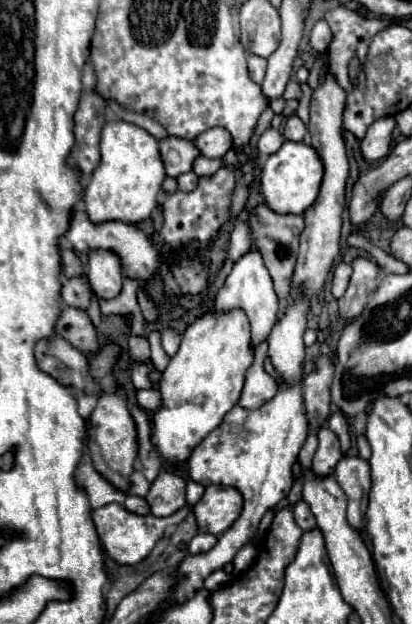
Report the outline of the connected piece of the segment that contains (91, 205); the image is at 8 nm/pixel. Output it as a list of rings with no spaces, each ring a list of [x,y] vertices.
[[[122,120],[108,122],[102,128],[100,154],[100,164],[94,170],[84,192],[86,214],[90,216],[90,220],[94,224],[110,220],[136,224],[150,218],[152,210],[158,206],[156,196],[160,192],[162,180],[166,178],[156,138],[134,124]]]

